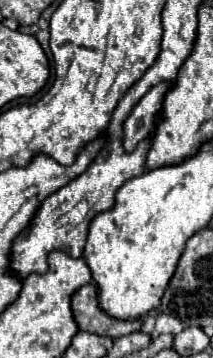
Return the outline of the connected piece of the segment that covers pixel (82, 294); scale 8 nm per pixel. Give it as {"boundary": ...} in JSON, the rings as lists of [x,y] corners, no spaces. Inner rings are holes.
{"boundary":[[[86,284],[86,286],[78,288],[72,294],[70,306],[72,306],[72,314],[74,314],[78,328],[98,334],[98,336],[120,338],[120,336],[138,332],[142,326],[142,320],[124,322],[124,320],[116,320],[116,318],[108,316],[106,312],[102,312],[98,308],[98,290],[94,284]]]}

